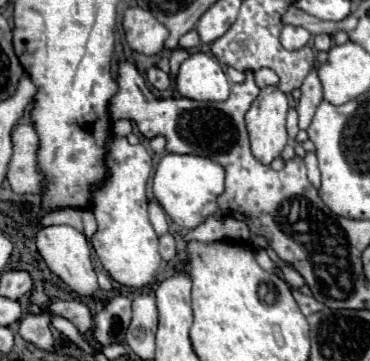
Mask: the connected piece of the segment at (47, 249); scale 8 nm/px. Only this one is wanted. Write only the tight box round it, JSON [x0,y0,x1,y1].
[36,226,100,300]

